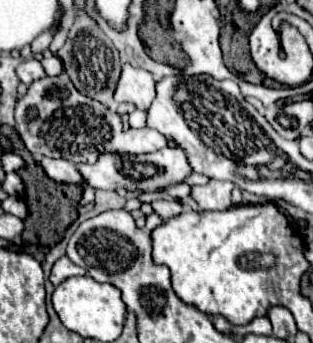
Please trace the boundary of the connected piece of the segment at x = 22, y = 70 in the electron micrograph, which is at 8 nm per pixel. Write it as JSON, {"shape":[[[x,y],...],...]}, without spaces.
{"shape":[[[32,58],[32,60],[24,60],[24,62],[16,68],[16,74],[18,74],[20,82],[24,82],[24,84],[32,84],[34,80],[46,76],[44,70],[42,70],[42,64],[40,64],[38,60],[34,60],[34,58]]]}

